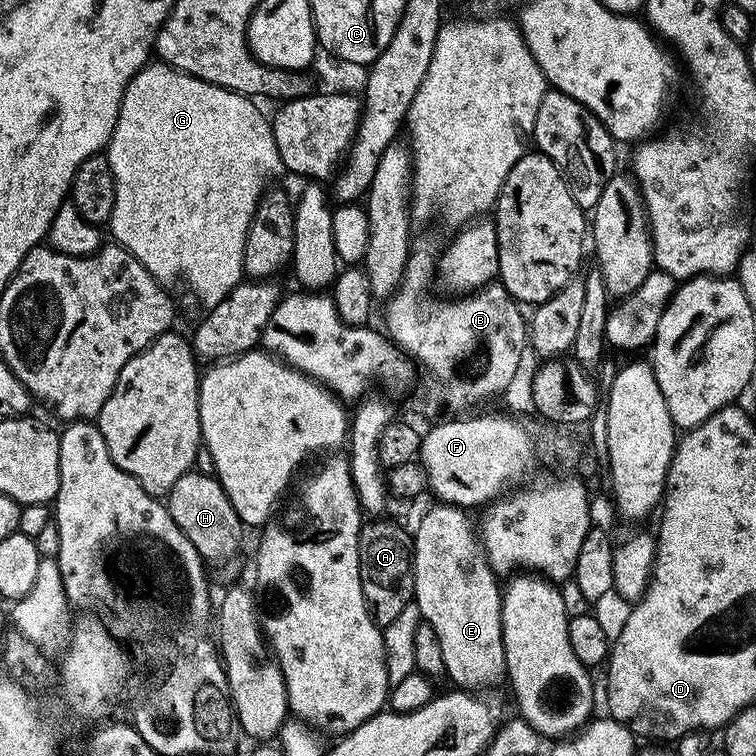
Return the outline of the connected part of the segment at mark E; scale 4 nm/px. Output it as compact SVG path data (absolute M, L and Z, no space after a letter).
M433 503L433 508L425 514L414 528L412 549L412 573L414 574L414 608L421 612L423 623L434 626L438 633L438 643L442 646L442 659L446 661L447 679L464 690L484 690L492 688L506 676L506 654L502 642L502 588L496 580L488 560L484 557L477 529L468 521L469 513L455 504Z

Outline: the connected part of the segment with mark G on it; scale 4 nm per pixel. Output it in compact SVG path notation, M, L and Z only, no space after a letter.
M149 62L144 69L135 76L126 86L122 106L118 110L118 122L112 131L112 138L108 142L106 155L116 183L116 197L114 198L114 210L110 221L112 228L111 239L120 247L125 248L138 262L146 266L146 270L157 280L167 282L175 276L184 275L188 288L204 303L205 309L212 308L218 302L222 302L241 283L244 276L244 247L246 246L246 234L250 230L250 222L254 218L254 210L258 206L260 197L264 195L270 182L279 172L282 172L280 163L280 151L274 142L274 134L269 117L263 116L256 109L255 99L243 96L237 92L226 90L222 86L214 86L202 78L194 78L185 72L177 72L169 64L163 62Z

